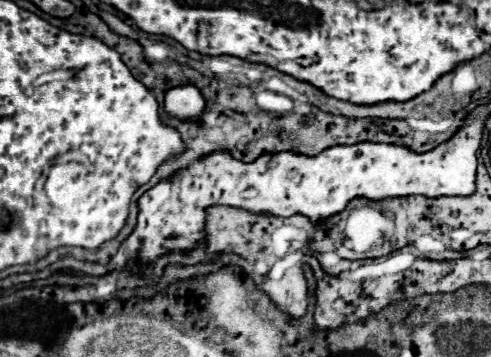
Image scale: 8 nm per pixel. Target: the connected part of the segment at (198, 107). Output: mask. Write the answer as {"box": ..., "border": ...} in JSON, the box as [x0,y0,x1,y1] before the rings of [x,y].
{"box":[166,85,204,119],"border":[[[194,85],[174,87],[166,91],[166,111],[180,119],[200,117],[204,111],[204,99]]]}

